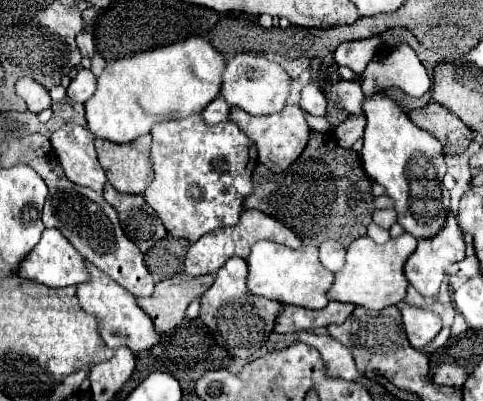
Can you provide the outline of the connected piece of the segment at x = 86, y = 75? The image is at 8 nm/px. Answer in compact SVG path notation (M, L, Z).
M79 70L77 76L71 80L69 88L67 88L67 96L73 102L87 102L89 96L93 96L95 92L95 76L91 70Z

